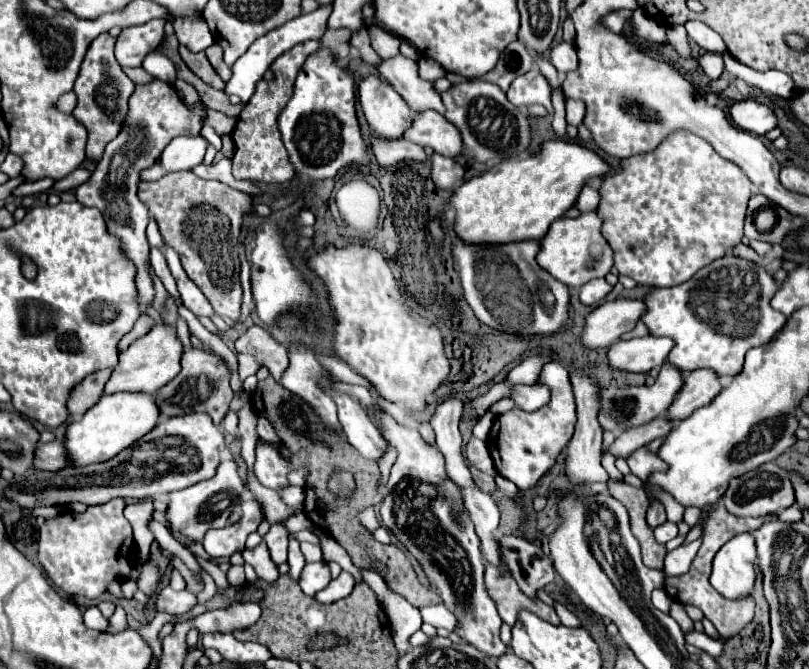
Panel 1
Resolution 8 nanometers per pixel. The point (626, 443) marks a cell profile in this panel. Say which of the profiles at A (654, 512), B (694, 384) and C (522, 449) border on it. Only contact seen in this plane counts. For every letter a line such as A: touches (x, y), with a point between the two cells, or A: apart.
A: apart
B: touches (669, 419)
C: apart

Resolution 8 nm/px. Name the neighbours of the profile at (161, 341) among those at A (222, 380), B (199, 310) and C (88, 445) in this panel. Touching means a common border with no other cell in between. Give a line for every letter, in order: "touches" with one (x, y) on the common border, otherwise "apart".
A: touches (174, 376)
B: apart
C: touches (128, 392)

